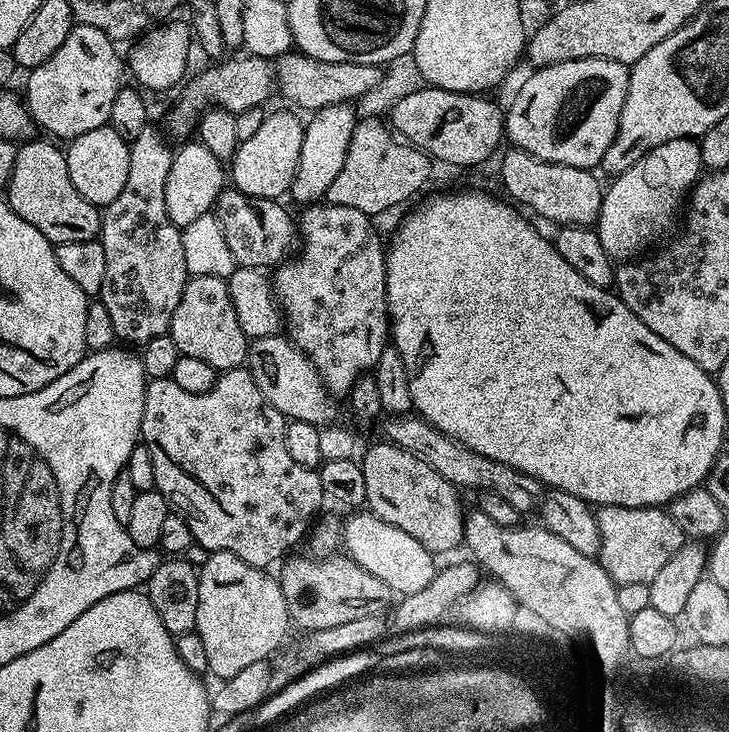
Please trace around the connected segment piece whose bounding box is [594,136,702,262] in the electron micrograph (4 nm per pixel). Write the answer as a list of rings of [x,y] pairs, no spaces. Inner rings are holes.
[[[683,136],[670,142],[662,142],[662,146],[654,146],[630,170],[611,181],[612,185],[604,188],[604,201],[600,207],[600,216],[596,219],[595,229],[602,242],[602,250],[611,256],[613,261],[628,262],[643,248],[651,246],[655,240],[660,240],[668,232],[668,227],[676,220],[676,211],[681,211],[686,197],[691,193],[697,180],[701,179],[702,165],[700,162],[700,145],[693,137]]]

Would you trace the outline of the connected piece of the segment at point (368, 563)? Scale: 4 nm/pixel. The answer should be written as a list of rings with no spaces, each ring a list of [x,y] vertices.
[[[356,510],[347,521],[343,521],[343,551],[362,570],[374,574],[374,578],[382,578],[386,586],[390,586],[393,594],[401,597],[418,594],[418,590],[426,590],[438,571],[437,557],[422,542],[410,538],[406,530],[398,530],[398,526],[390,526],[390,522],[382,522],[371,510]]]

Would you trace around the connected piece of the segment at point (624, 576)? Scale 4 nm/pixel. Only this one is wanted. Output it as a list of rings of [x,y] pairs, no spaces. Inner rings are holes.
[[[606,507],[595,515],[599,527],[598,559],[617,585],[647,584],[685,544],[681,527],[665,509],[652,507]]]

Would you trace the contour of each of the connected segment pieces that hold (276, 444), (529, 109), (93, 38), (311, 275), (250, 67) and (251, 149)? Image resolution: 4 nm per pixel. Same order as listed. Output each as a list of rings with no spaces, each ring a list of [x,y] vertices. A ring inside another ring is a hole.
[[[247,367],[231,368],[229,372],[217,375],[214,386],[206,390],[206,394],[186,394],[182,386],[178,386],[172,379],[149,380],[146,390],[146,402],[142,406],[142,426],[140,427],[140,440],[146,450],[150,450],[150,462],[154,462],[154,482],[155,491],[160,492],[168,500],[168,507],[171,511],[178,513],[186,526],[190,526],[190,534],[197,545],[201,544],[205,548],[205,553],[229,552],[242,562],[246,562],[255,568],[265,570],[271,569],[271,564],[283,561],[285,557],[293,551],[292,548],[300,539],[305,539],[310,525],[317,519],[316,511],[320,508],[320,503],[325,503],[326,497],[322,490],[319,471],[315,468],[301,466],[290,458],[290,453],[286,450],[286,418],[270,402],[266,402],[266,394],[258,390],[258,382],[248,373]]]
[[[578,58],[529,71],[530,74],[521,82],[512,105],[506,108],[504,131],[507,139],[512,139],[511,147],[529,152],[547,164],[595,169],[602,154],[610,150],[610,142],[614,142],[618,134],[618,122],[622,106],[626,102],[629,71],[629,65],[606,58]]]
[[[73,23],[70,34],[66,34],[66,42],[42,62],[42,66],[31,69],[27,73],[28,89],[22,92],[23,99],[32,115],[32,123],[41,133],[55,138],[57,141],[70,142],[89,130],[98,130],[108,124],[110,106],[114,103],[114,94],[122,87],[123,76],[126,76],[126,64],[116,53],[117,45],[102,30],[94,30],[94,26]]]
[[[321,202],[319,204],[310,204],[303,209],[304,212],[298,216],[298,232],[304,236],[304,245],[291,258],[285,259],[284,263],[279,265],[274,272],[274,291],[276,293],[276,301],[280,304],[280,311],[283,319],[286,321],[286,332],[293,344],[298,350],[302,350],[312,359],[312,364],[318,370],[318,374],[324,380],[324,384],[328,387],[328,391],[333,397],[347,397],[348,391],[354,386],[354,382],[358,382],[358,378],[365,374],[371,373],[376,367],[378,358],[382,358],[382,350],[390,340],[390,317],[388,315],[388,287],[386,286],[386,244],[380,241],[380,236],[376,233],[373,217],[366,215],[362,210],[354,210],[354,206],[338,206],[337,204],[329,204]]]
[[[244,54],[241,60],[227,60],[213,63],[216,64],[213,68],[208,68],[205,72],[198,73],[192,81],[187,81],[188,89],[173,106],[172,117],[168,120],[168,128],[177,136],[177,141],[187,141],[191,137],[188,135],[197,131],[201,114],[213,106],[237,113],[267,105],[272,92],[274,96],[274,68],[269,61],[251,54]]]
[[[271,112],[265,115],[254,138],[241,140],[230,161],[231,183],[242,194],[259,200],[280,200],[291,189],[298,170],[298,154],[302,154],[305,121],[292,112]]]

